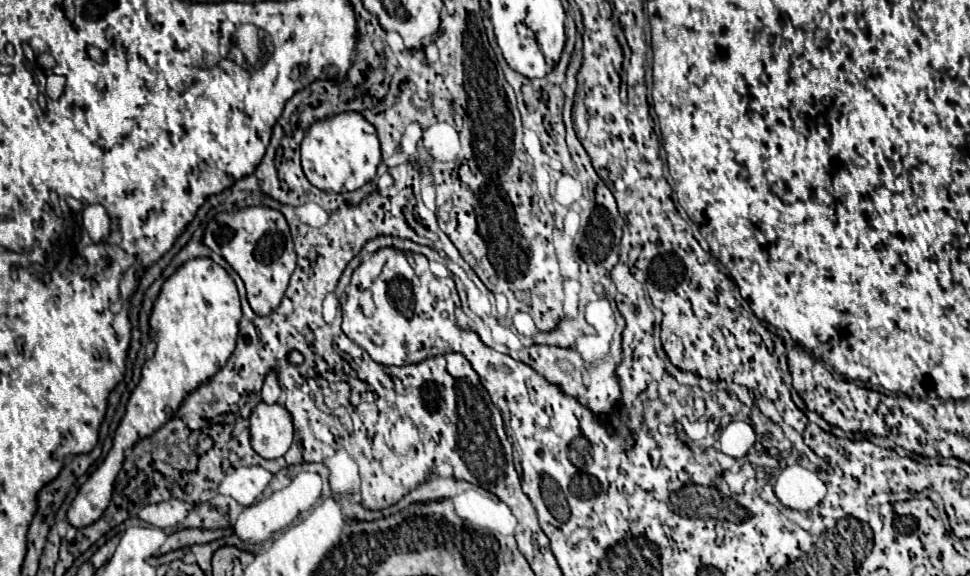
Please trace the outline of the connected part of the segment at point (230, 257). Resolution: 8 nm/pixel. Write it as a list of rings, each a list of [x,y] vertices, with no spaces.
[[[252,206],[234,214],[220,212],[206,228],[206,246],[218,252],[244,280],[250,308],[258,316],[268,316],[280,306],[288,280],[296,268],[296,252],[284,216],[266,206]]]

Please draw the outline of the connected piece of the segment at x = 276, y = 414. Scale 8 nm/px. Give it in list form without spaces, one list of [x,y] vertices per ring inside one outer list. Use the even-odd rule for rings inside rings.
[[[258,404],[250,414],[250,440],[262,458],[280,458],[294,438],[292,418],[280,404]]]

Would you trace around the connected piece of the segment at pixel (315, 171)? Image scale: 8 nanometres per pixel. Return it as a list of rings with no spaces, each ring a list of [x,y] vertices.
[[[344,112],[334,118],[314,122],[302,140],[304,174],[320,190],[350,192],[362,188],[376,176],[376,166],[380,160],[382,156],[376,130],[356,112]]]

